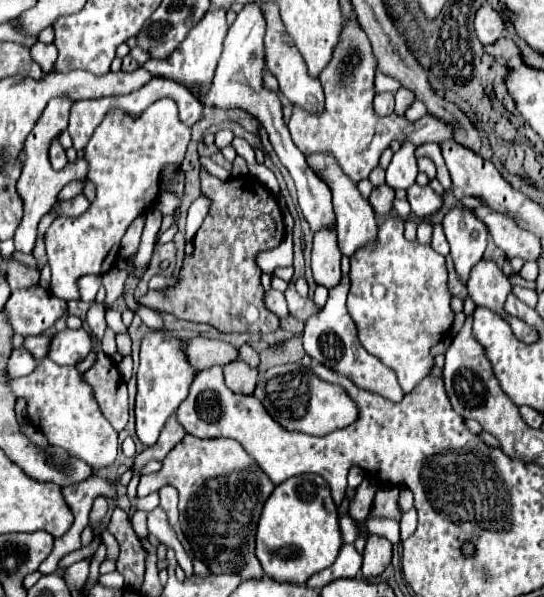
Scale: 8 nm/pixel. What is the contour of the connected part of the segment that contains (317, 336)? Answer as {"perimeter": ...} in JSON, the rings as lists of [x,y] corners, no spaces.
{"perimeter":[[[345,275],[341,279],[341,283],[329,291],[329,299],[327,299],[325,307],[317,315],[309,317],[309,321],[305,323],[303,347],[305,347],[305,351],[311,359],[315,359],[317,363],[321,363],[325,367],[331,367],[335,373],[339,373],[343,377],[349,377],[359,389],[377,393],[377,395],[381,395],[381,397],[385,397],[393,403],[399,403],[403,399],[403,391],[397,383],[395,373],[389,367],[385,367],[377,357],[369,355],[359,345],[355,323],[353,323],[353,319],[349,317],[349,313],[345,309],[347,291],[349,291],[349,277]]]}

